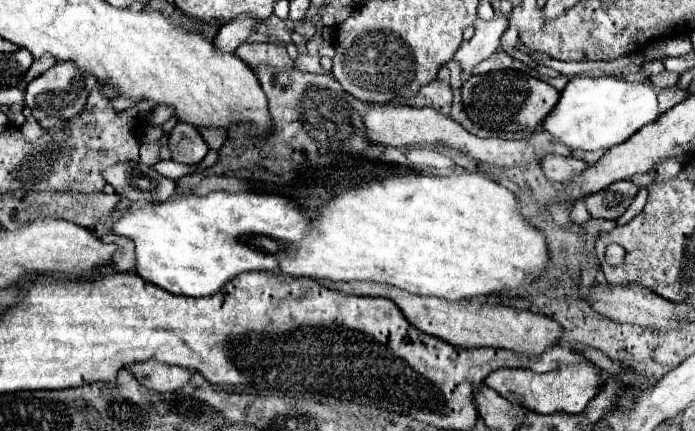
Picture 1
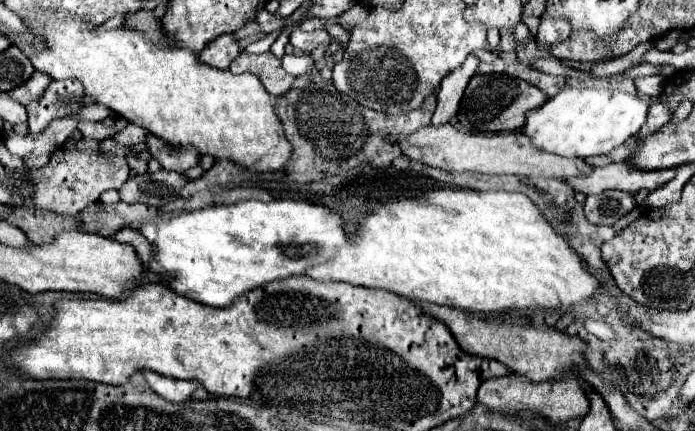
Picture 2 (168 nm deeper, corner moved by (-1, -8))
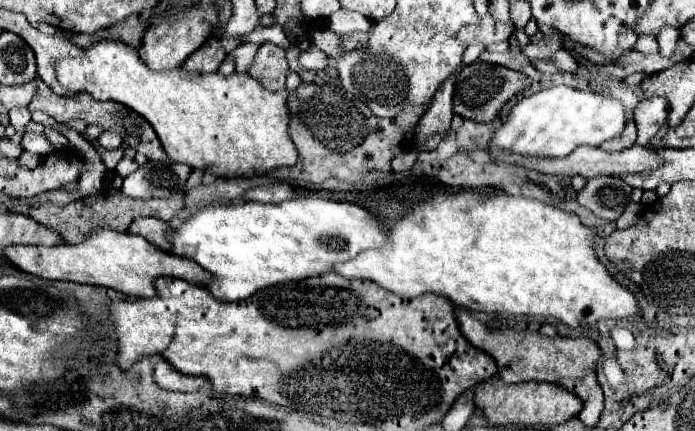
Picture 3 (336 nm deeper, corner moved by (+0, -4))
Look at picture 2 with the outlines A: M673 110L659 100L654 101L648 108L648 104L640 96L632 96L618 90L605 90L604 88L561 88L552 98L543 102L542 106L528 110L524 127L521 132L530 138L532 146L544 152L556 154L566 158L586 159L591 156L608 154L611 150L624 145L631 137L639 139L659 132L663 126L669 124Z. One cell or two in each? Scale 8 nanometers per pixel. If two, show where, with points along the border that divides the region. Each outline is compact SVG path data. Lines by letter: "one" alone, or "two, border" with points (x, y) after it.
A: two, border (648, 108), (646, 120), (638, 131), (639, 136)

